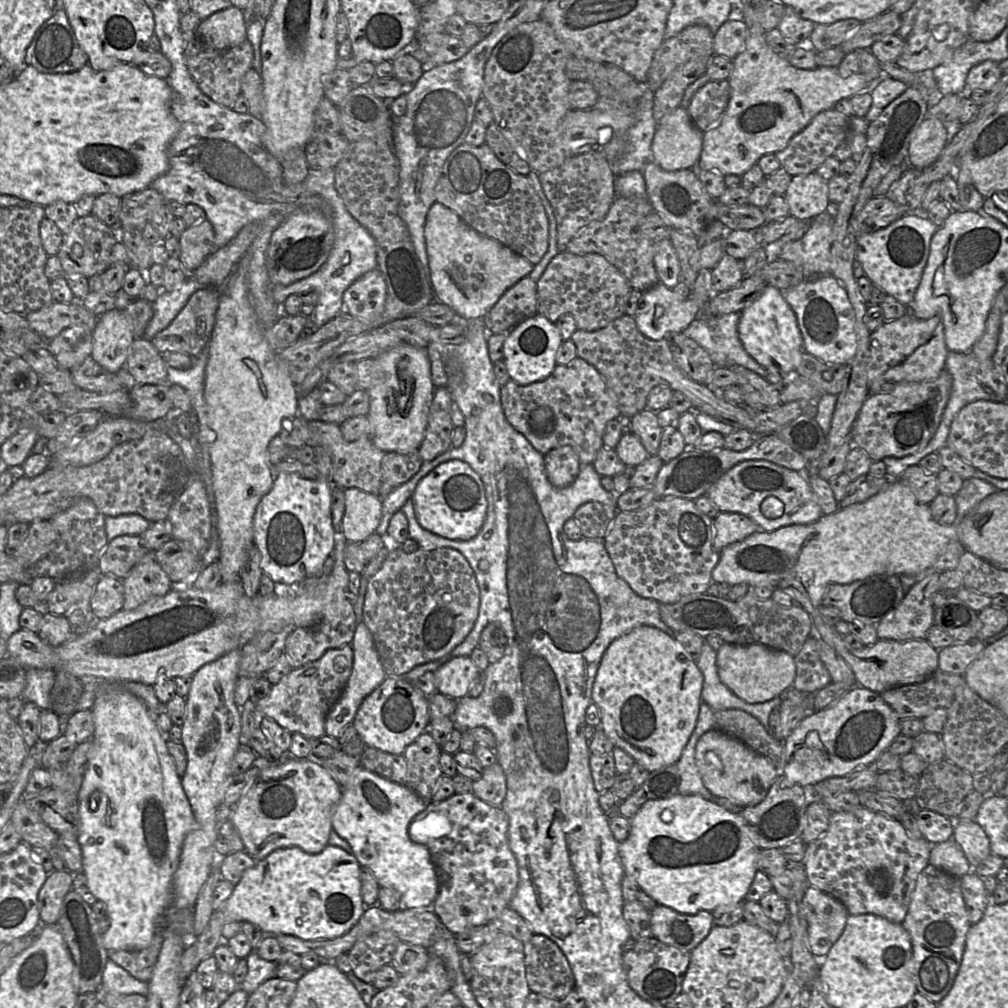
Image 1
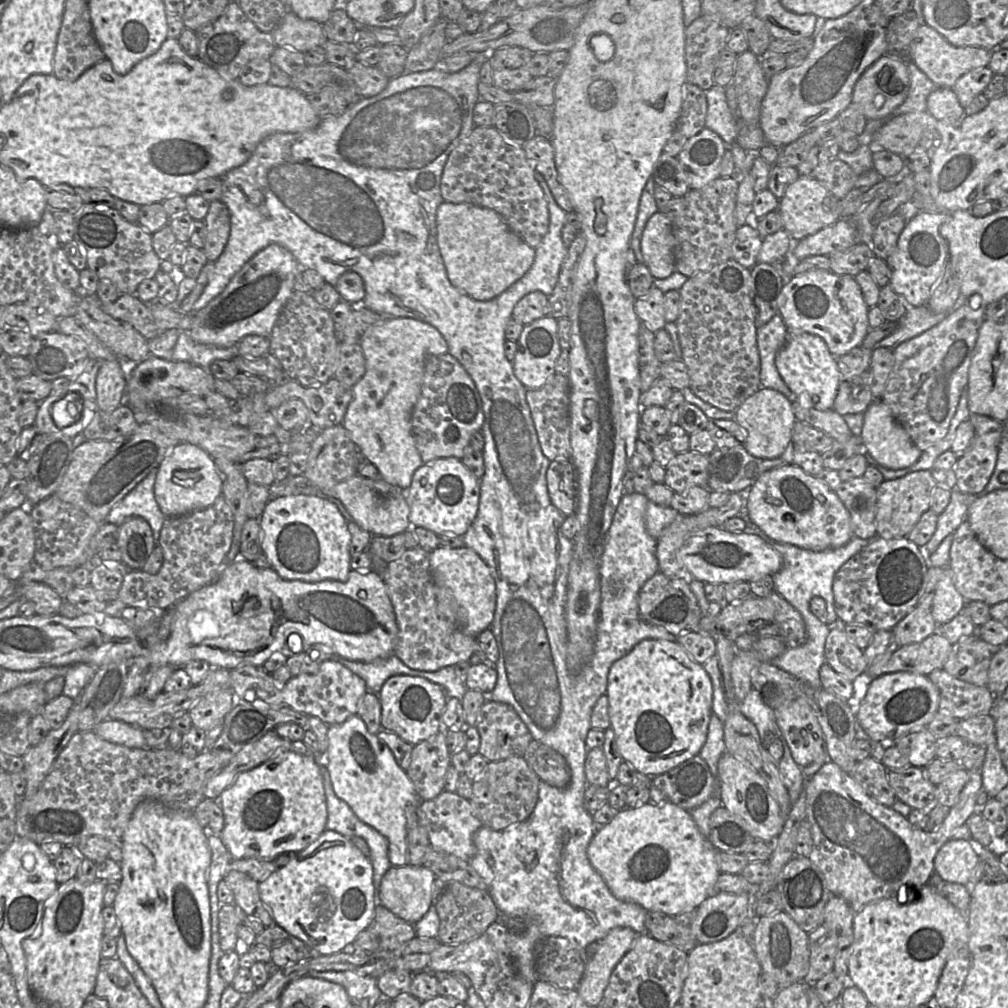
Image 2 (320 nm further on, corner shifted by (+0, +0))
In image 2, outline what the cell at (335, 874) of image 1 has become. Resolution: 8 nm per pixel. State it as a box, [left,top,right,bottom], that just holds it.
[258,829,377,955]

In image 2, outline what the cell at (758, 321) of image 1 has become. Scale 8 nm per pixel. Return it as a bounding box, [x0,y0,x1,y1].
[775,332,840,411]

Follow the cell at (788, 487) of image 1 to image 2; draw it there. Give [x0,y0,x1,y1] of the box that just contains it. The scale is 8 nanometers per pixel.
[746,464,854,551]

